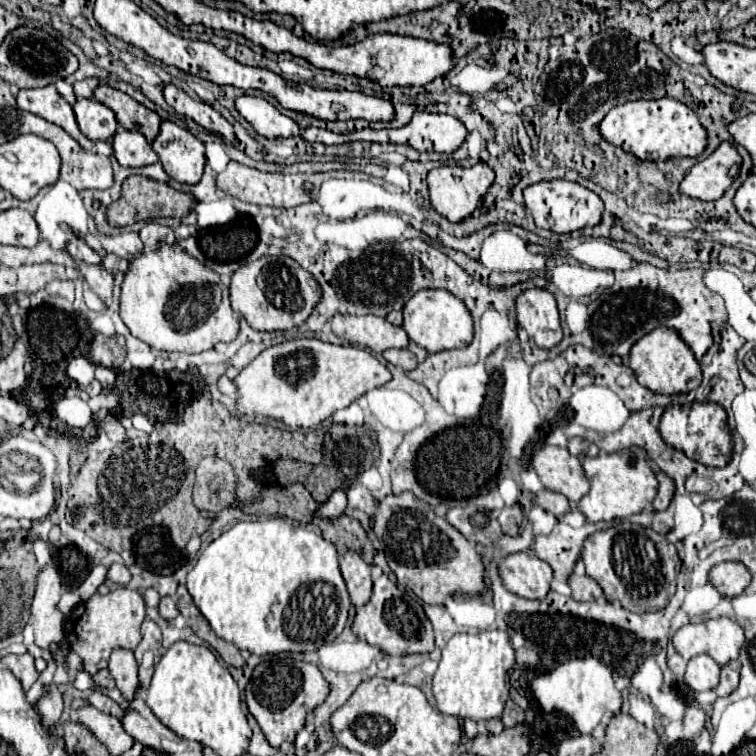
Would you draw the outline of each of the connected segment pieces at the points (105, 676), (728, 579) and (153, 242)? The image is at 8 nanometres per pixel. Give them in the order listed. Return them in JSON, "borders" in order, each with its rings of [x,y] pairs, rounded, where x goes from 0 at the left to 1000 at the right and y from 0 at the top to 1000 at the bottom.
{"borders":[[[[132,886],[132,889],[127,889],[127,892],[122,894],[122,899],[124,899],[124,905],[132,907],[132,910],[151,910],[151,897],[146,894],[143,886]]],[[[955,743],[937,757],[937,767],[955,788],[968,791],[981,786],[995,765],[981,743]]],[[[196,294],[188,304],[185,304],[185,315],[190,320],[193,331],[209,331],[209,325],[214,320],[220,320],[222,325],[228,325],[233,320],[230,307],[222,299],[212,299],[206,294]]]]}

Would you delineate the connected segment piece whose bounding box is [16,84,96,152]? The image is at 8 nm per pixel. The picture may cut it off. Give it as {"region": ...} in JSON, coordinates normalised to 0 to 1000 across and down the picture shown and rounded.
{"region":[[[58,114],[58,116],[42,116],[42,119],[26,119],[21,127],[21,135],[29,146],[42,148],[79,169],[85,169],[111,198],[127,201],[127,193],[119,183],[114,183],[101,164],[101,153],[95,140],[77,124],[74,114]]]}

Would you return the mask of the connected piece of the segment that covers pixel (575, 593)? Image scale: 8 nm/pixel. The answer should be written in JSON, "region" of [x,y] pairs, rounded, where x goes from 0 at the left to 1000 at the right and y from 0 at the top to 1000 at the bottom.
{"region":[[[754,762],[754,778],[757,778],[757,791],[765,796],[783,796],[788,791],[796,788],[796,778],[791,775],[791,770],[786,770],[778,762]]]}

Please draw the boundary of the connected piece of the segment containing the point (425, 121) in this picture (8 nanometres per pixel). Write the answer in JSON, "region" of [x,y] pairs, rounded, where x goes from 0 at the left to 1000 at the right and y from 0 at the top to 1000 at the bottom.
{"region":[[[550,148],[542,159],[540,167],[534,169],[508,169],[508,172],[489,172],[476,177],[476,175],[468,175],[468,177],[442,177],[442,175],[434,175],[434,172],[421,172],[415,169],[415,185],[426,185],[426,190],[458,190],[458,188],[468,188],[468,185],[495,185],[495,188],[519,188],[519,190],[537,190],[537,193],[545,193],[548,198],[553,201],[561,201],[561,198],[574,198],[574,201],[601,201],[611,193],[614,183],[616,183],[616,167],[595,153],[595,151],[569,151],[569,148]]]}

